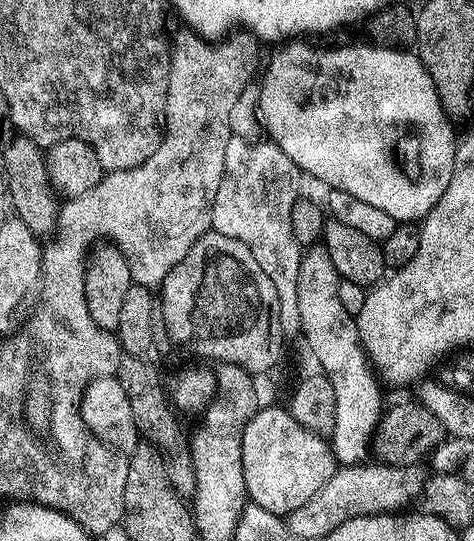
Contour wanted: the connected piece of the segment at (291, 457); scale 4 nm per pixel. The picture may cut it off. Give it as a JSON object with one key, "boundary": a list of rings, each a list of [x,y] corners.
{"boundary":[[[259,407],[244,430],[244,486],[249,503],[264,506],[264,510],[285,518],[292,510],[300,510],[312,494],[334,477],[336,461],[334,451],[323,437],[304,430],[285,407],[276,407]]]}

